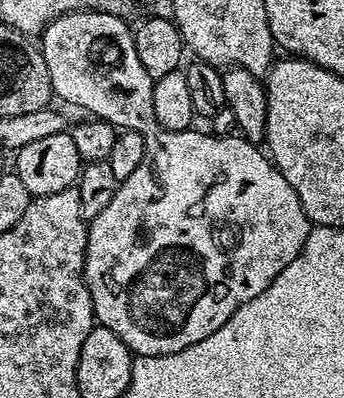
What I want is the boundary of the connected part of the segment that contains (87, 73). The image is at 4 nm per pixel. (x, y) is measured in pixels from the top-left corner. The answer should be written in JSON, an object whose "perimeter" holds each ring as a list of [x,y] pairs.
{"perimeter":[[[62,17],[51,21],[45,26],[44,31],[39,36],[39,46],[43,61],[47,61],[47,73],[51,73],[51,85],[53,86],[53,94],[59,100],[61,99],[122,99],[125,103],[133,103],[129,107],[129,111],[138,119],[139,122],[145,123],[143,126],[143,134],[145,136],[145,156],[143,161],[139,161],[139,169],[135,169],[135,173],[131,173],[131,177],[120,180],[117,184],[117,192],[115,197],[111,197],[111,205],[107,205],[107,209],[103,209],[103,213],[99,213],[99,217],[88,220],[89,240],[87,241],[87,249],[85,250],[85,284],[91,293],[91,301],[93,302],[93,318],[98,324],[107,329],[111,329],[111,333],[115,333],[115,337],[119,337],[119,341],[123,341],[123,345],[127,345],[134,356],[138,355],[166,355],[167,353],[179,353],[179,349],[187,349],[187,345],[195,345],[195,341],[203,341],[203,337],[211,337],[211,333],[215,333],[215,329],[219,329],[230,317],[235,313],[235,309],[239,309],[243,305],[247,305],[247,301],[251,301],[255,297],[259,297],[259,293],[263,293],[263,289],[267,289],[267,285],[271,285],[271,281],[275,281],[275,277],[279,277],[279,273],[283,273],[283,269],[287,269],[287,265],[291,265],[291,261],[295,261],[295,257],[303,249],[303,245],[307,241],[311,224],[309,218],[303,213],[303,205],[299,201],[299,197],[295,193],[295,189],[291,189],[291,185],[287,185],[287,177],[283,177],[283,173],[279,173],[279,169],[273,166],[272,158],[258,144],[249,143],[246,139],[242,139],[240,134],[231,135],[214,135],[208,130],[197,131],[198,129],[190,129],[187,131],[171,131],[163,129],[157,119],[153,117],[153,85],[155,80],[149,76],[147,69],[143,69],[142,63],[139,62],[139,53],[135,53],[135,41],[133,40],[134,32],[129,31],[130,24],[120,17],[89,17],[93,19],[77,19],[81,17]]]}

